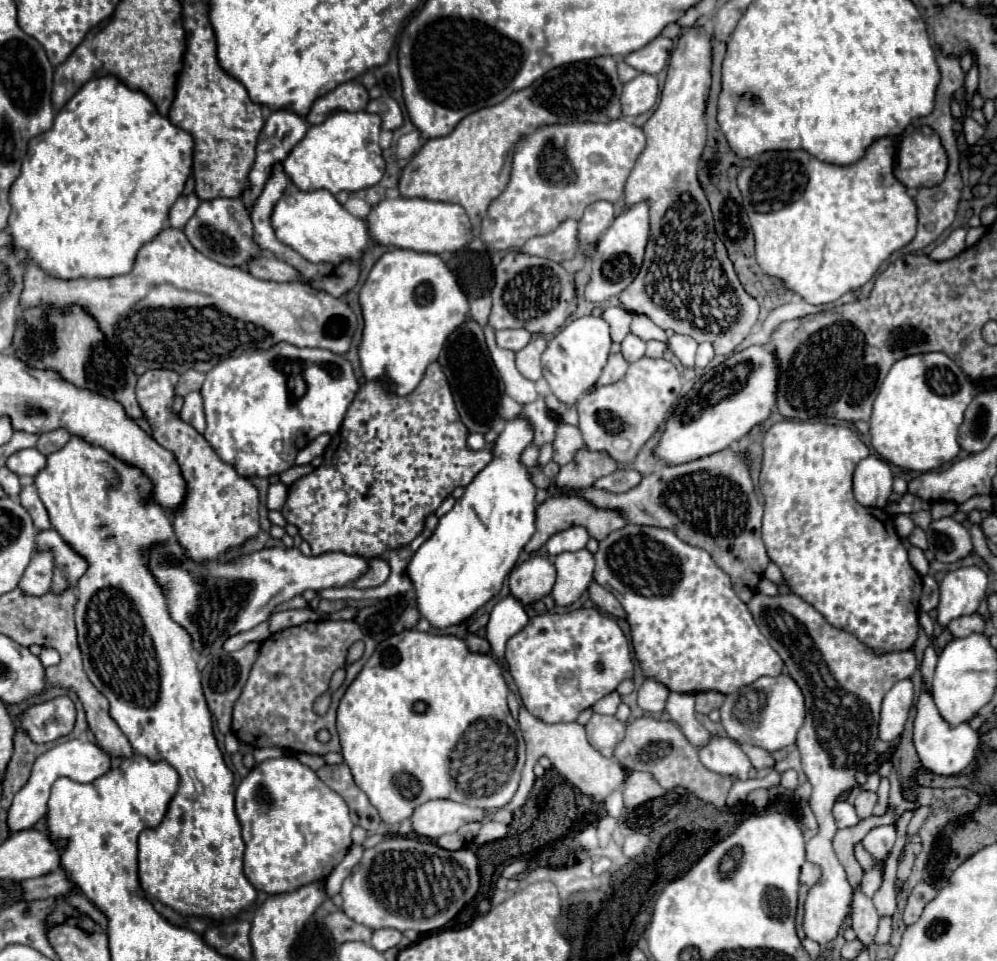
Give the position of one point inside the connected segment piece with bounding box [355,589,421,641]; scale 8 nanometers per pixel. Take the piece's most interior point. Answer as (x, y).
(400, 612)

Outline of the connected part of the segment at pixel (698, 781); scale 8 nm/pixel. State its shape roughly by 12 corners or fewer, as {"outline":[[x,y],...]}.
{"outline":[[635,719],[615,749],[627,769],[651,773],[725,805],[729,775],[703,767],[673,721]]}

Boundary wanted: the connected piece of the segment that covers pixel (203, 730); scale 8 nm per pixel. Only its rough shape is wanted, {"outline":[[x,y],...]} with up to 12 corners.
{"outline":[[73,435],[35,487],[89,565],[85,673],[181,787],[139,883],[215,921],[257,897],[191,635],[147,571],[153,483]]}

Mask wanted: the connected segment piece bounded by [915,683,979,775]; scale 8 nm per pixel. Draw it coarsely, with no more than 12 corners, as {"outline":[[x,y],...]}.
{"outline":[[923,683],[915,749],[937,775],[957,775],[975,759],[977,731],[951,729]]}

